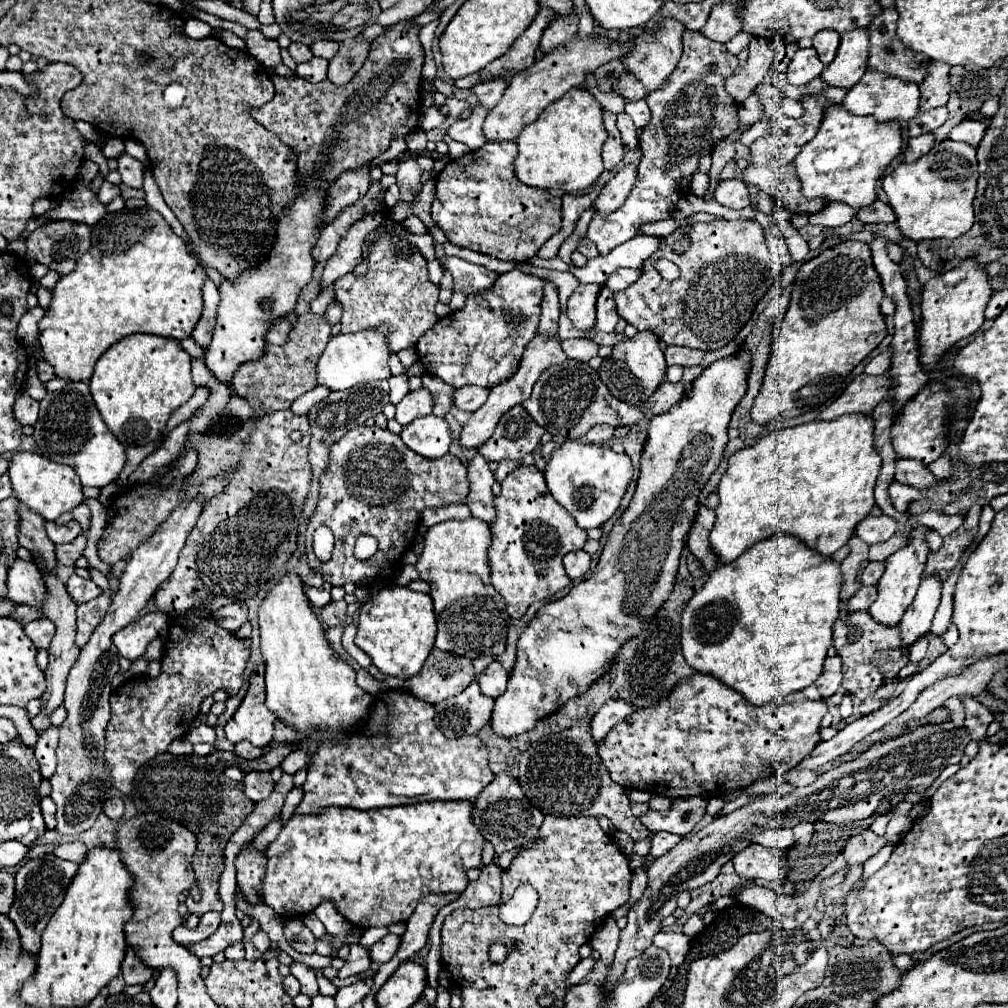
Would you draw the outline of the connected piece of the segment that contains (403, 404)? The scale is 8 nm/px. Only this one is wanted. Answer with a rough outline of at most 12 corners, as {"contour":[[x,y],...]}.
{"contour":[[427,388],[409,392],[397,404],[401,426],[431,414],[433,398]]}

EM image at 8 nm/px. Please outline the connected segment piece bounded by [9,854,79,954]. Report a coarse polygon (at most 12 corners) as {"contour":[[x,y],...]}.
{"contour":[[27,860],[9,912],[21,948],[39,952],[77,864]]}

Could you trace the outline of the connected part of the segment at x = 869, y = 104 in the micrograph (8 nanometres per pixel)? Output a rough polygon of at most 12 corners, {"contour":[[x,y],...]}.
{"contour":[[867,70],[843,100],[851,114],[907,124],[915,82]]}

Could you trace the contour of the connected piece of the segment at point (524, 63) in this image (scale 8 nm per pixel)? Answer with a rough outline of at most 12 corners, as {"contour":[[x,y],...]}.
{"contour":[[541,8],[509,52],[479,70],[483,82],[535,62],[543,30],[557,14]]}

